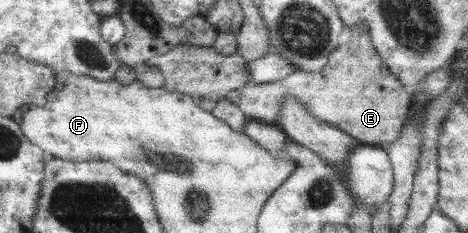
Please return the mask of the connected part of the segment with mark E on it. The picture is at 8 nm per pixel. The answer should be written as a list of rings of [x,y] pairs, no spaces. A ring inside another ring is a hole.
[[[357,23],[357,25],[348,26],[350,27],[350,33],[352,33],[351,37],[346,43],[336,46],[326,65],[320,71],[312,73],[311,71],[296,70],[278,81],[256,85],[246,84],[240,89],[229,91],[225,98],[237,105],[248,119],[260,120],[274,125],[281,114],[283,99],[286,96],[292,96],[299,99],[301,106],[304,106],[312,115],[332,124],[359,142],[369,146],[386,148],[388,143],[398,139],[402,126],[408,120],[411,103],[413,102],[413,92],[407,93],[398,78],[385,66],[376,48],[372,45],[367,25]]]

